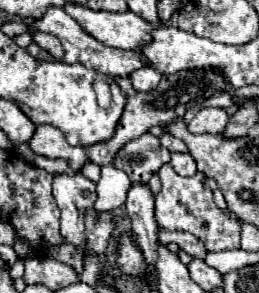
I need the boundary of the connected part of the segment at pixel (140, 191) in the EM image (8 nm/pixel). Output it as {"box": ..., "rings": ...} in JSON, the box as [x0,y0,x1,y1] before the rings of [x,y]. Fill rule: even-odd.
{"box":[126,184,158,272],"rings":[[[134,184],[128,190],[126,210],[132,220],[134,240],[140,252],[144,252],[144,260],[148,260],[148,272],[152,272],[152,264],[156,264],[158,224],[154,218],[154,194],[148,184]]]}

